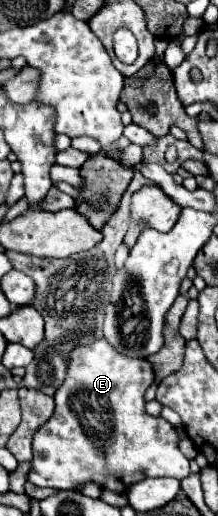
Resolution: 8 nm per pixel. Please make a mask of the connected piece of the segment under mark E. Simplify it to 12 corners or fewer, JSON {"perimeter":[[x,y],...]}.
{"perimeter":[[75,347],[27,481],[185,479],[147,359]]}

